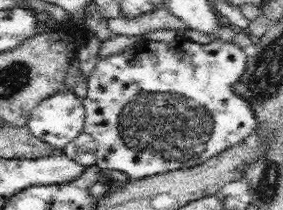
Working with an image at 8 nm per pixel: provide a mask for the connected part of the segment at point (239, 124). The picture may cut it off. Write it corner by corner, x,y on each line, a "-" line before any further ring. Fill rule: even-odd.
177,37
173,43
166,45
163,41
149,41
144,39
135,48
102,57
97,65
90,71
87,77
88,90
87,95
82,99
85,117
83,119
83,131
93,136
96,145
96,165
103,171
105,169
117,169
126,173
133,181
141,180
149,176
173,171
176,169
192,168
210,157
215,157
224,149
229,149
243,141
250,140
257,130
257,118
253,114
253,109
249,102
233,91
234,85
243,77
245,67
247,67
247,56
235,42
223,43
219,38
213,38
211,43
201,45
193,43
184,37

